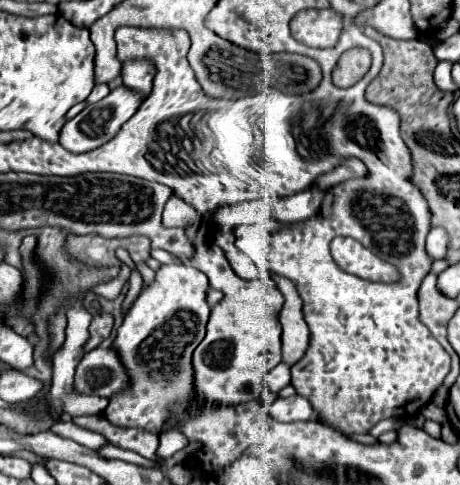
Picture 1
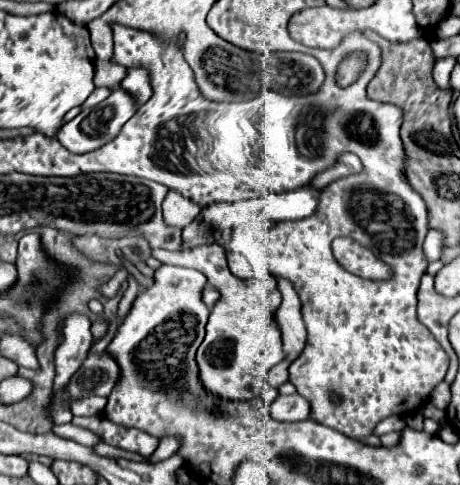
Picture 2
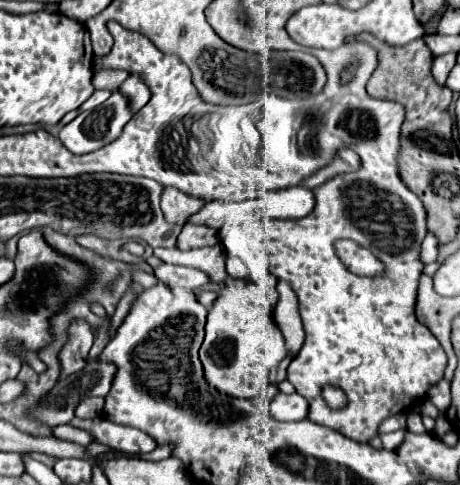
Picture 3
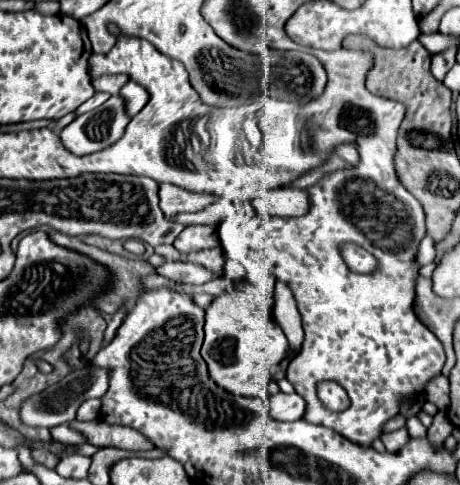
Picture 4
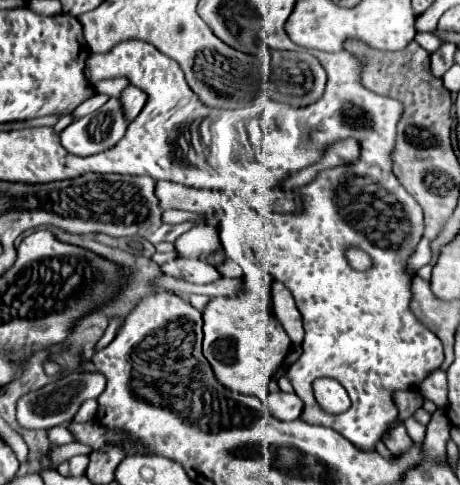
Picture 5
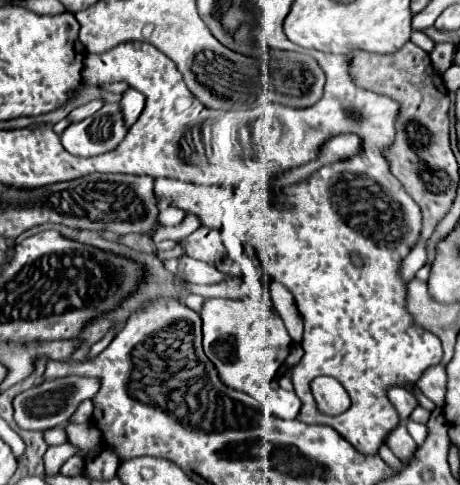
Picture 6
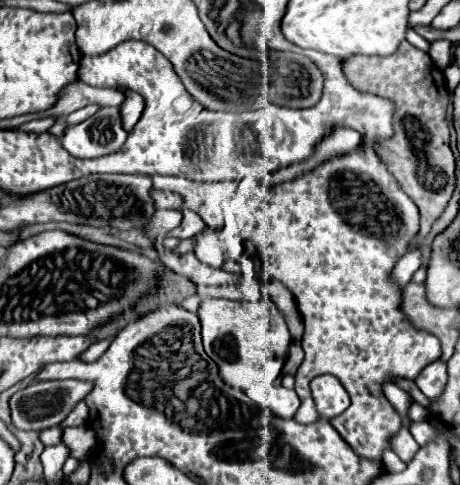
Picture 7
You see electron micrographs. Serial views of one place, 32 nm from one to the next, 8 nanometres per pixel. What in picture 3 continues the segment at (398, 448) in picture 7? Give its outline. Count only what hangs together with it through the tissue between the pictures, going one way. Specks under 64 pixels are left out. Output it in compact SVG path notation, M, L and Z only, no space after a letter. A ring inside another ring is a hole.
M396 430L396 432L390 432L390 434L382 434L382 444L384 444L386 450L396 450L402 442L404 442L402 430Z

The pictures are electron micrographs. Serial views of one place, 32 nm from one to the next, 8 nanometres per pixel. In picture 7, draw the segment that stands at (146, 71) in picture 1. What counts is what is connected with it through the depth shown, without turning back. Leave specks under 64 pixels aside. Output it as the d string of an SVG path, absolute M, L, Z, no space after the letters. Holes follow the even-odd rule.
M126 92L126 102L120 108L120 116L122 116L122 128L126 132L132 132L134 124L138 122L138 118L142 116L144 110L144 100L136 94L136 92Z

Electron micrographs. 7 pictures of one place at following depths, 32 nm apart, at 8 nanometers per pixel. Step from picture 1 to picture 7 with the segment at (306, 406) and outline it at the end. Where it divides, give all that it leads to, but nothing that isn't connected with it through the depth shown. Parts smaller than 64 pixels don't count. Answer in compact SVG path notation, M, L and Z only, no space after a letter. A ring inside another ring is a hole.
M280 384L280 386L276 386L276 388L270 392L270 396L268 396L268 406L270 406L270 410L272 410L276 416L288 418L288 414L290 414L290 418L292 418L292 416L296 414L298 406L300 406L300 400L298 400L298 394L296 394L294 390L288 390L288 388L284 388L284 386Z

